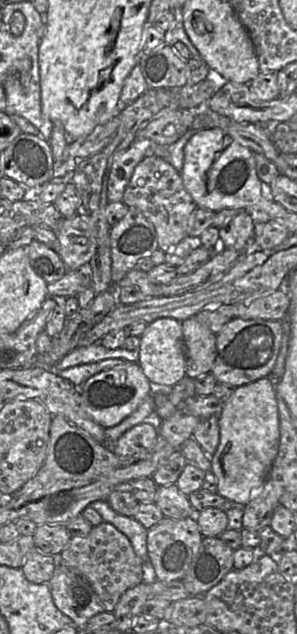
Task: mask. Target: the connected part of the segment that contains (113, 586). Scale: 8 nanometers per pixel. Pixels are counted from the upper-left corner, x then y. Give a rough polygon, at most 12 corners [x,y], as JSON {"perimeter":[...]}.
{"perimeter":[[113,524],[73,536],[57,557],[106,612],[143,582],[142,560]]}

